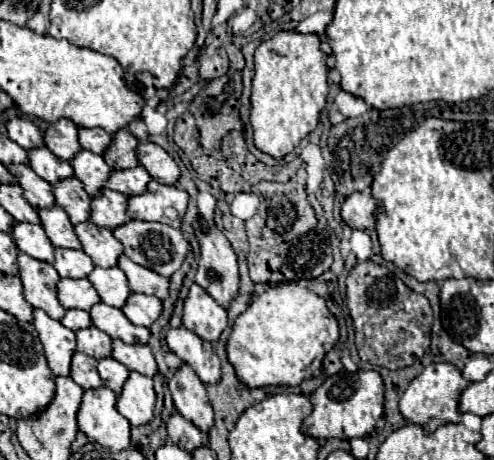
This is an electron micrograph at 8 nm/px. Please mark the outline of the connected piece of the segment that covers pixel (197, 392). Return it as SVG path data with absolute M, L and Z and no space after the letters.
M182 365L168 383L178 413L194 423L202 433L208 433L214 425L212 405L206 395L206 385L192 373L188 365Z

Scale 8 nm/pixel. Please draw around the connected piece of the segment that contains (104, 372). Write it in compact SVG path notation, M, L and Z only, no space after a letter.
M108 357L108 359L104 359L104 361L98 361L98 373L100 373L104 385L110 387L116 395L122 393L122 387L124 387L124 383L126 383L128 375L130 375L128 369L124 369L124 365L120 365L120 363L118 363L116 359L112 359L112 357Z

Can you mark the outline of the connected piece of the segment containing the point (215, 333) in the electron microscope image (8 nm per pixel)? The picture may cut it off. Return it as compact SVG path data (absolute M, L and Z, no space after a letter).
M194 283L184 303L182 325L196 333L200 339L216 343L228 325L228 315L224 307L216 305L216 301L212 301L212 297Z

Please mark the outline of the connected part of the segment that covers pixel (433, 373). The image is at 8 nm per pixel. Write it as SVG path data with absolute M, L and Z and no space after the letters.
M430 363L422 369L420 375L416 375L404 395L400 397L400 413L416 423L424 425L428 431L436 429L444 423L460 423L462 413L458 409L460 393L468 387L468 381L462 377L462 371L452 363Z

